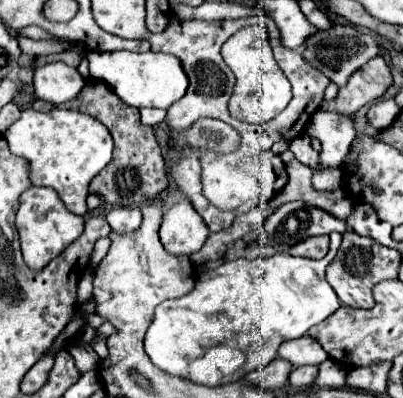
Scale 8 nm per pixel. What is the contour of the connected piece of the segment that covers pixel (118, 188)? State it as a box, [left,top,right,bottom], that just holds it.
[58,77,168,207]

